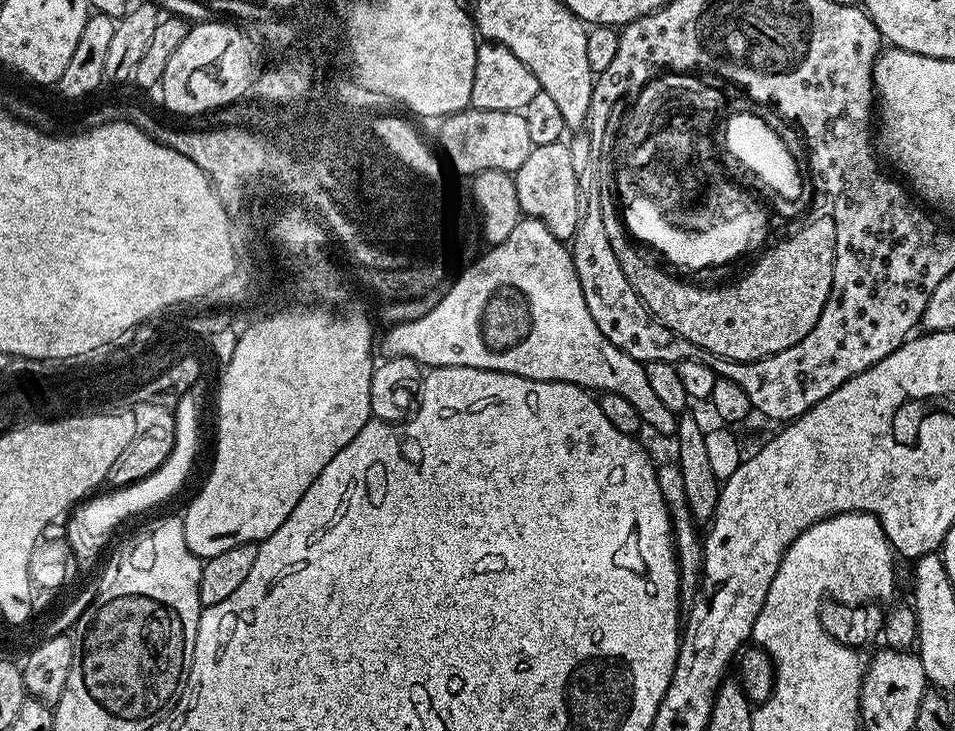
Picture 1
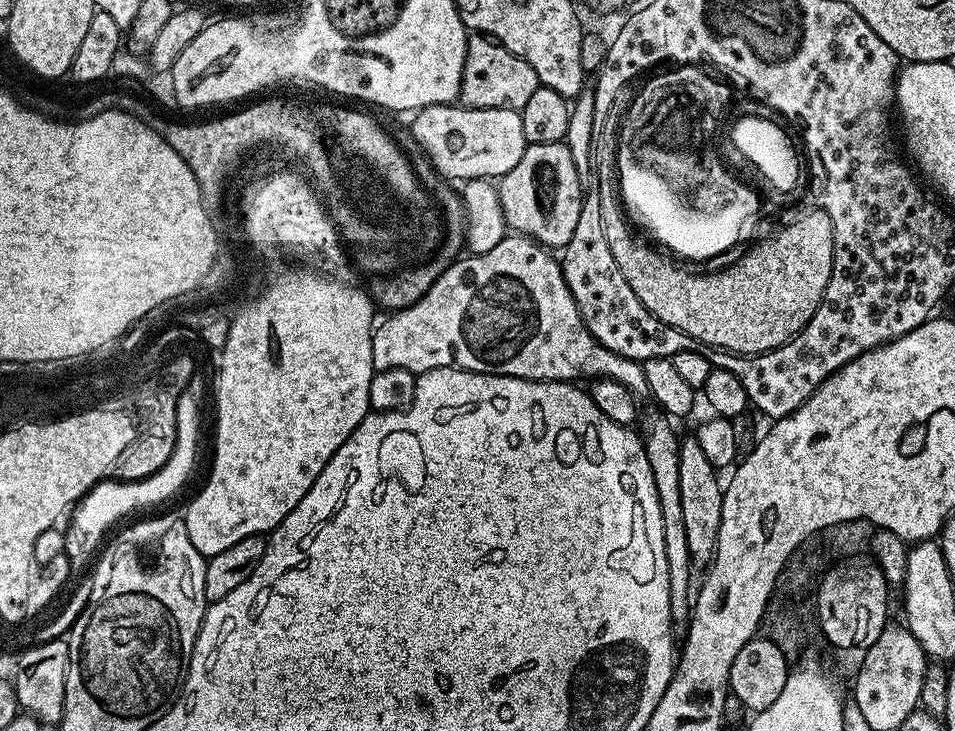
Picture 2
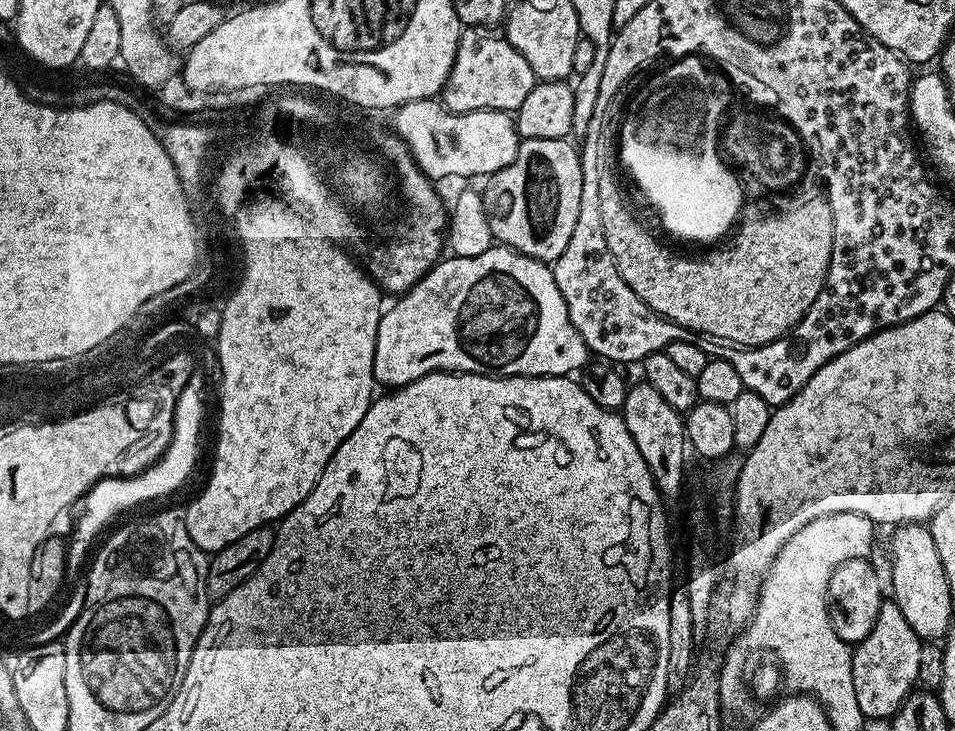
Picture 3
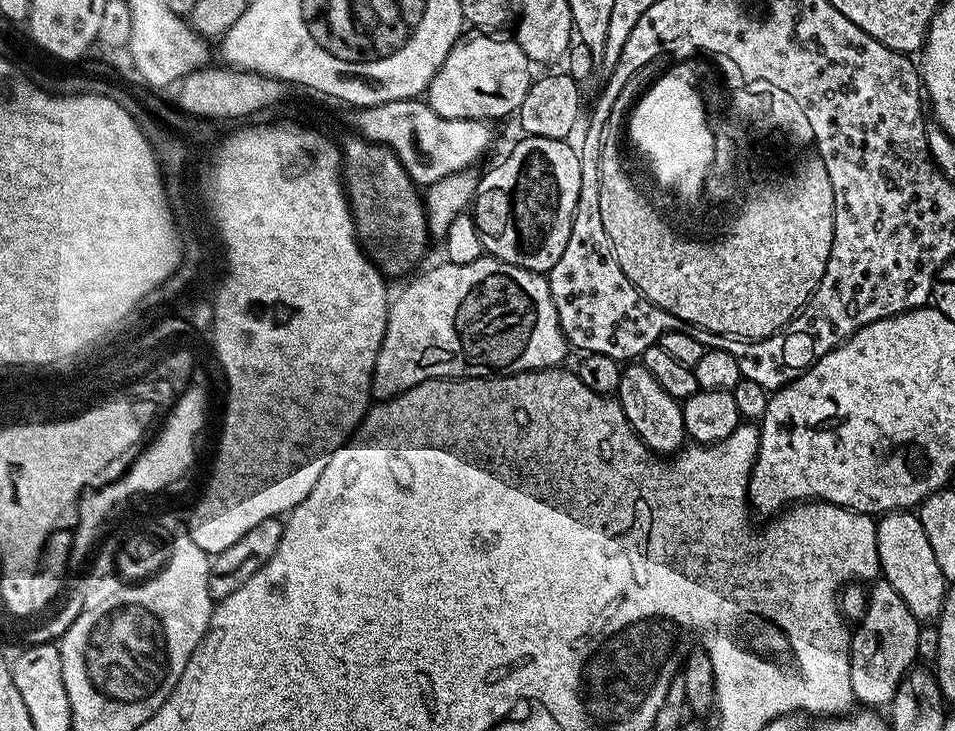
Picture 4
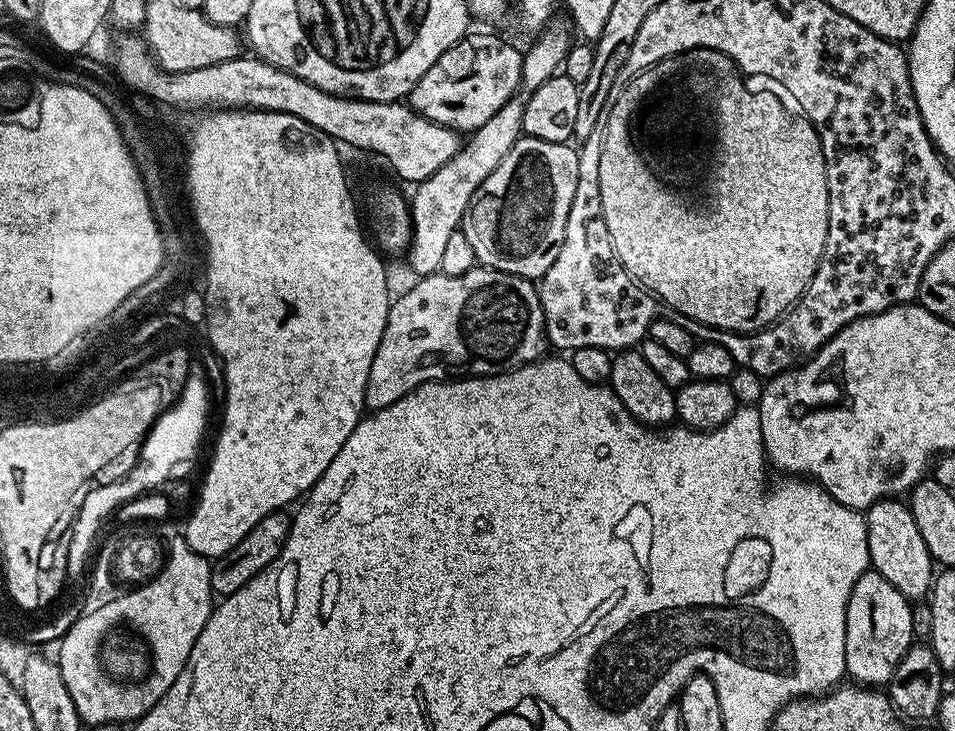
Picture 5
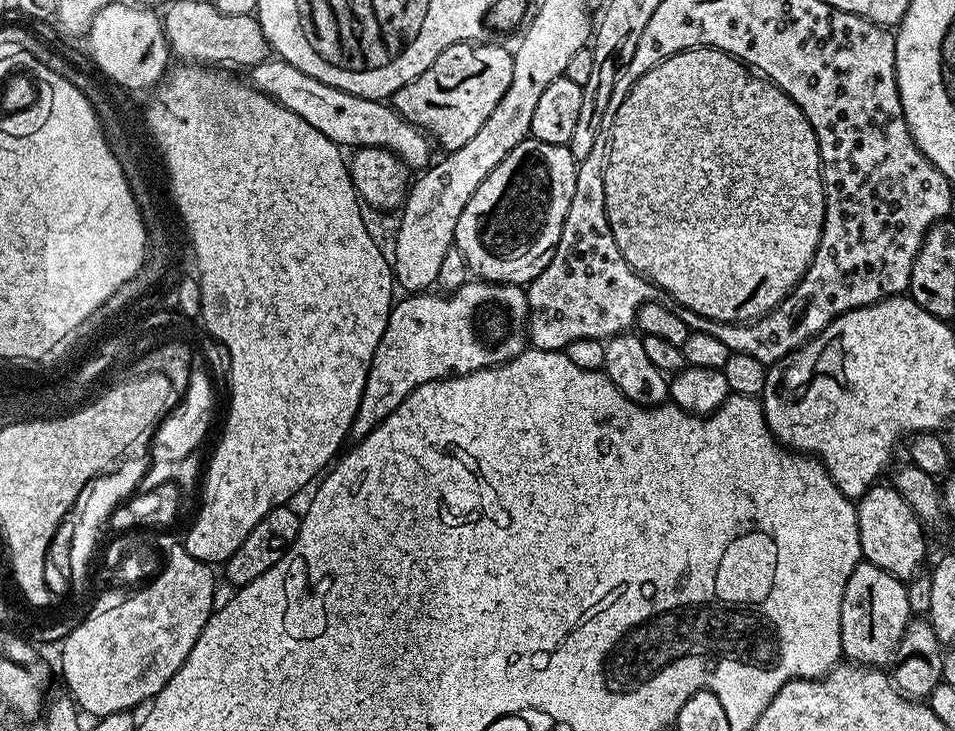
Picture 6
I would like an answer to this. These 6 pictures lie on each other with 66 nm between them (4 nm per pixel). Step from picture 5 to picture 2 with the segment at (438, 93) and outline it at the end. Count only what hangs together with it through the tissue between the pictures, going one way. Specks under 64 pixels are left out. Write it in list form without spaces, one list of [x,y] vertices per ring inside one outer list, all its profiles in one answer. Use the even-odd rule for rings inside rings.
[[[483,34],[469,35],[466,46],[466,62],[460,83],[459,103],[466,108],[515,108],[517,110],[530,102],[534,90],[542,85],[538,74],[526,62],[523,56],[514,54],[491,36]]]

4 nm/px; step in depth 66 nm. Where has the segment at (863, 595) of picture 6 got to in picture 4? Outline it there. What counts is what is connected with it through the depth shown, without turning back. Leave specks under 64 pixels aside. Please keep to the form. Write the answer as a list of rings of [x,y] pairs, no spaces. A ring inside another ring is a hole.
[[[876,582],[867,589],[865,612],[852,632],[850,682],[852,695],[861,705],[880,710],[891,705],[896,688],[909,668],[917,663],[918,632],[921,621],[910,614],[910,606],[898,598],[898,590],[886,582]]]

